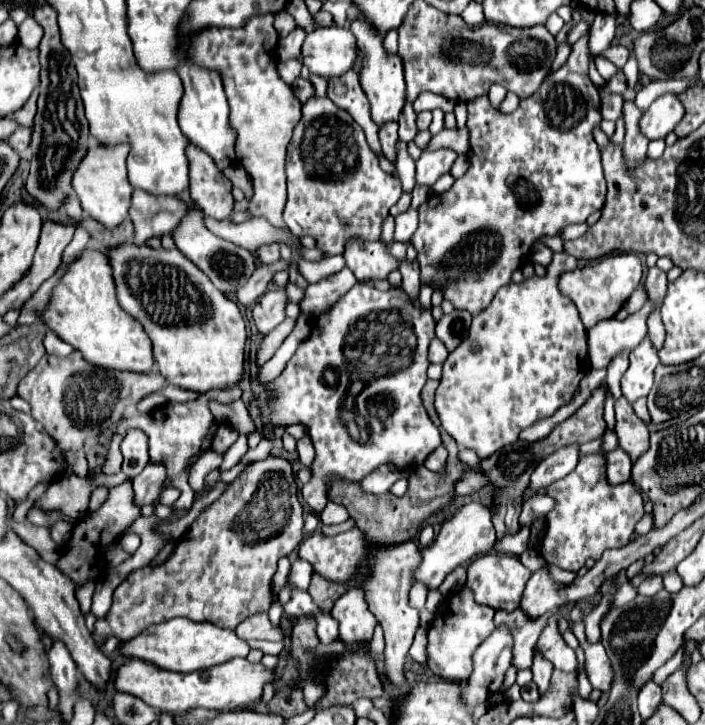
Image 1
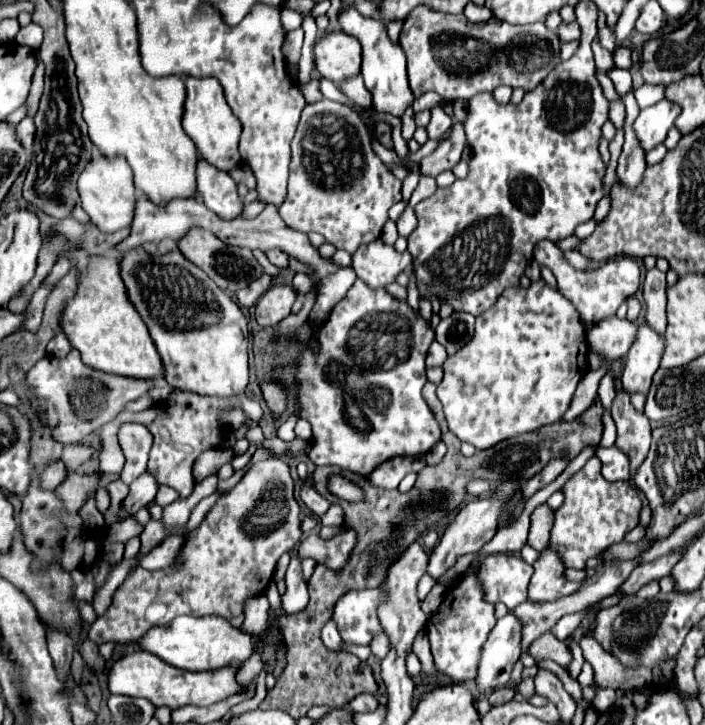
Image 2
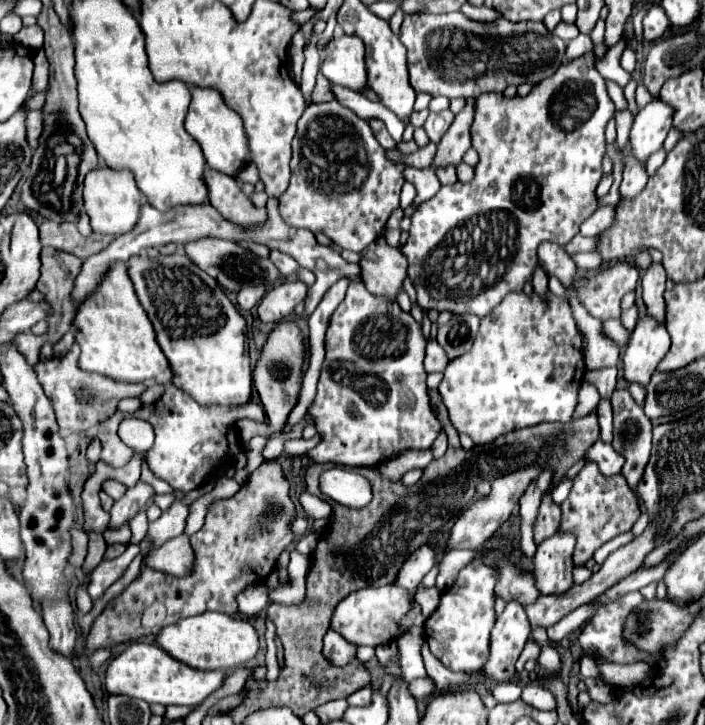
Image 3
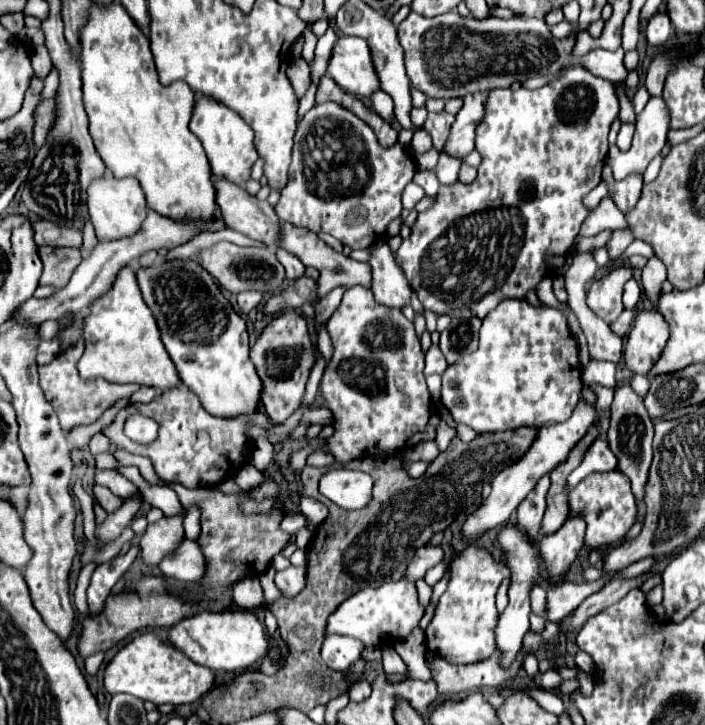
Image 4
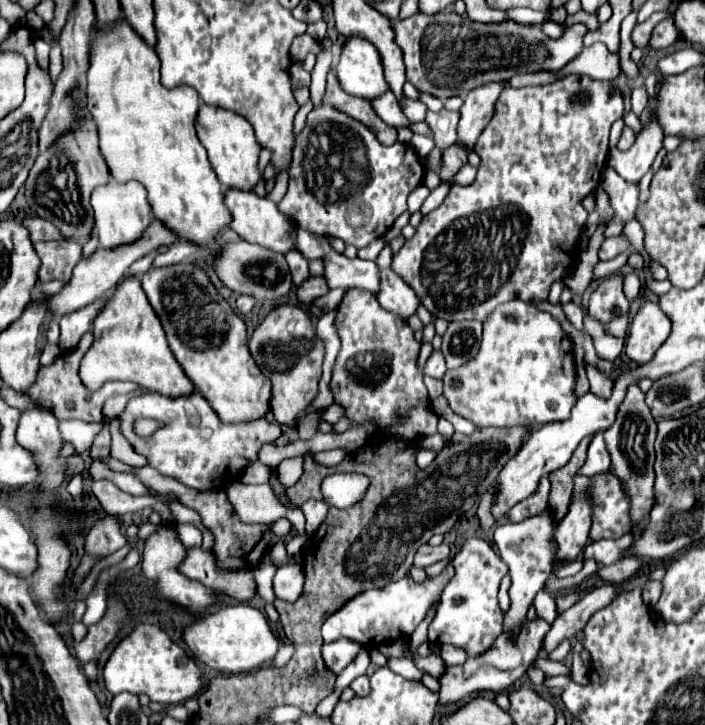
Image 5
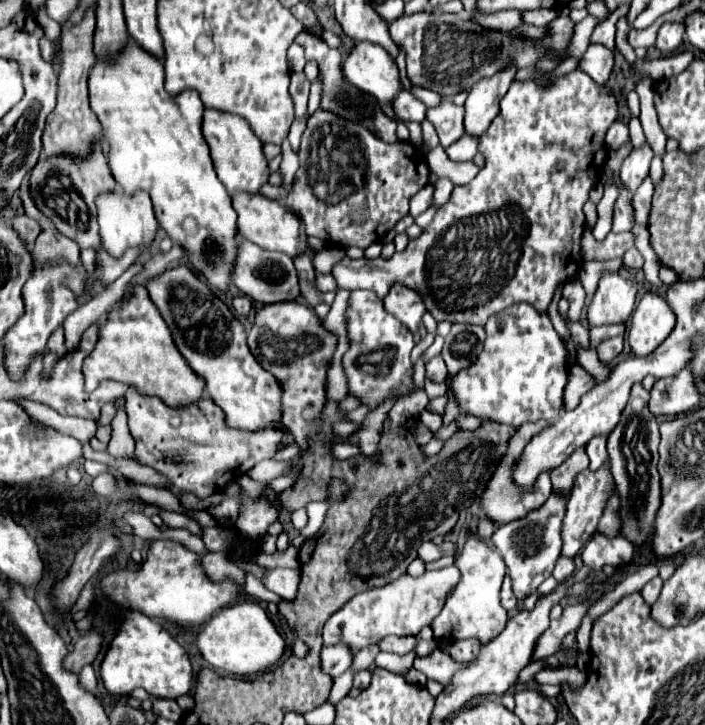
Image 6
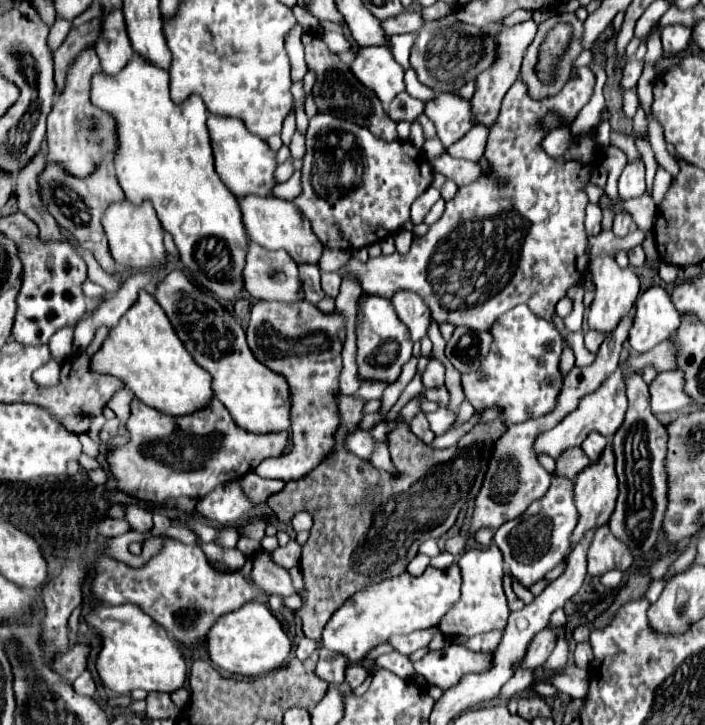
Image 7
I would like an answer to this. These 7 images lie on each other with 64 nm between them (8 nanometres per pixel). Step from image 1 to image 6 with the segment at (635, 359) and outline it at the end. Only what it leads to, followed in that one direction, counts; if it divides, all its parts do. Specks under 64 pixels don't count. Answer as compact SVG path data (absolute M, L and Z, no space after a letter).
M644 294L636 310L632 312L632 322L628 330L628 344L634 356L648 356L656 350L676 326L676 316L668 308L666 300L658 294Z

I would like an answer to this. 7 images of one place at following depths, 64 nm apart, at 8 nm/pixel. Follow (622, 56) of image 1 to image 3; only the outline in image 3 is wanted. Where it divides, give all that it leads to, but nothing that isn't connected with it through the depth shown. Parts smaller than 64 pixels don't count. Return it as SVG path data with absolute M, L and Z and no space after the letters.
M624 48L622 52L622 58L620 58L620 64L626 72L634 72L634 66L636 66L636 56L634 56L634 50L632 48Z

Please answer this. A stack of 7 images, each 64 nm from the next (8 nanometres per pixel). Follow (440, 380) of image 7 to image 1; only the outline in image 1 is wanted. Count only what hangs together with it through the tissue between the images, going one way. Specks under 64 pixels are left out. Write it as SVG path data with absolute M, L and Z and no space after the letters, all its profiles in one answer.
M434 338L432 342L430 342L430 350L428 350L430 354L428 354L428 360L432 362L432 364L442 364L444 360L446 360L446 356L448 356L448 350L446 350L446 346L438 340L438 338Z

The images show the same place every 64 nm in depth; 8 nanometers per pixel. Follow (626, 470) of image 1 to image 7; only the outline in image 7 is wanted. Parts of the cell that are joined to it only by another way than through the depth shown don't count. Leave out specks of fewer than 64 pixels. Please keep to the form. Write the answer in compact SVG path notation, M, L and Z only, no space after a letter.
M592 432L592 434L584 440L582 450L588 454L588 458L590 458L592 462L596 462L596 460L600 458L600 454L604 452L604 446L608 446L608 438L602 436L602 434L598 434L598 432Z

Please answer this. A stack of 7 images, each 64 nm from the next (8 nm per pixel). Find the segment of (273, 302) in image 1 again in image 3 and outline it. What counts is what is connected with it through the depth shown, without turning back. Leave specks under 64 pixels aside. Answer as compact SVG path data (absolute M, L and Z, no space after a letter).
M284 280L282 284L270 288L258 304L258 318L262 322L286 320L292 314L294 306L304 300L306 290L308 288L298 280Z

